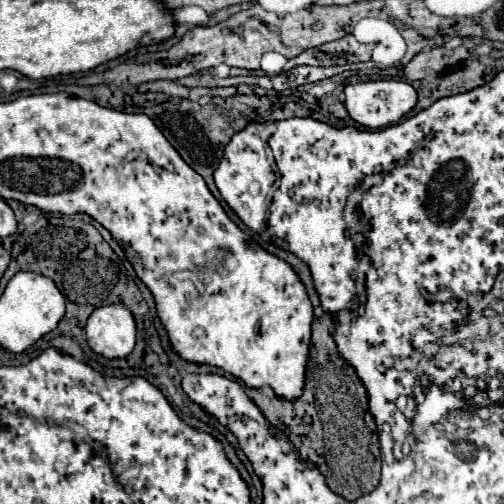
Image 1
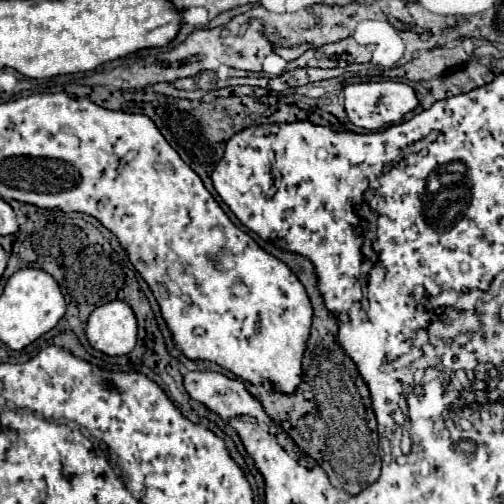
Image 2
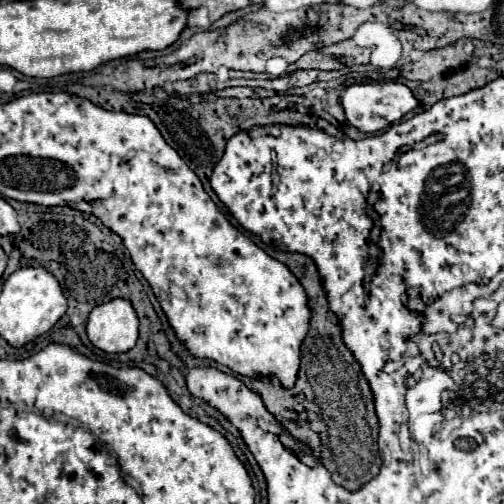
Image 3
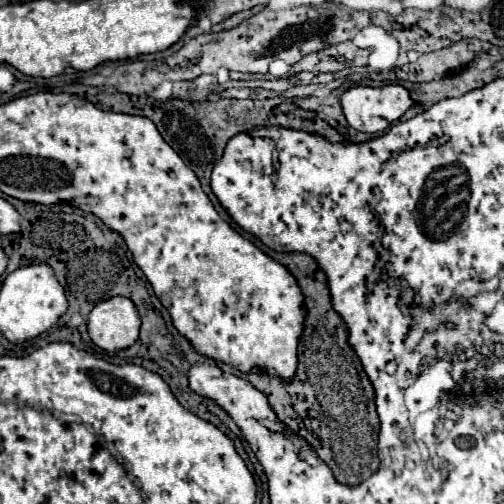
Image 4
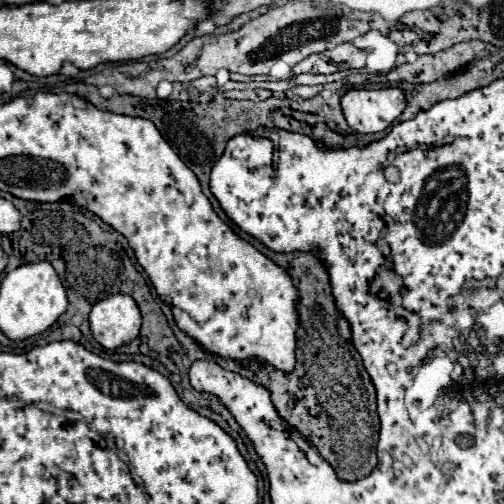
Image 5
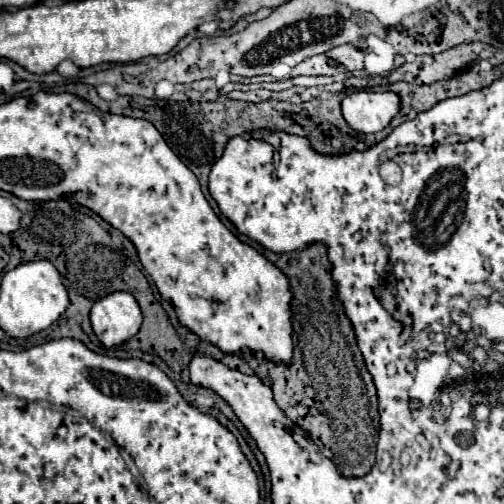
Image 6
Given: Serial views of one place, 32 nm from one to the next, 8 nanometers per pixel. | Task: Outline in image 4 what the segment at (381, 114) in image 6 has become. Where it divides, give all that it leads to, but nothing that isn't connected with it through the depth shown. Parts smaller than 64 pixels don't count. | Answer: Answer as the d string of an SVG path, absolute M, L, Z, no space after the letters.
M386 84L386 86L352 86L342 94L342 108L348 124L360 132L376 134L386 130L392 122L400 120L400 116L410 110L416 102L410 98L410 92L400 84Z

